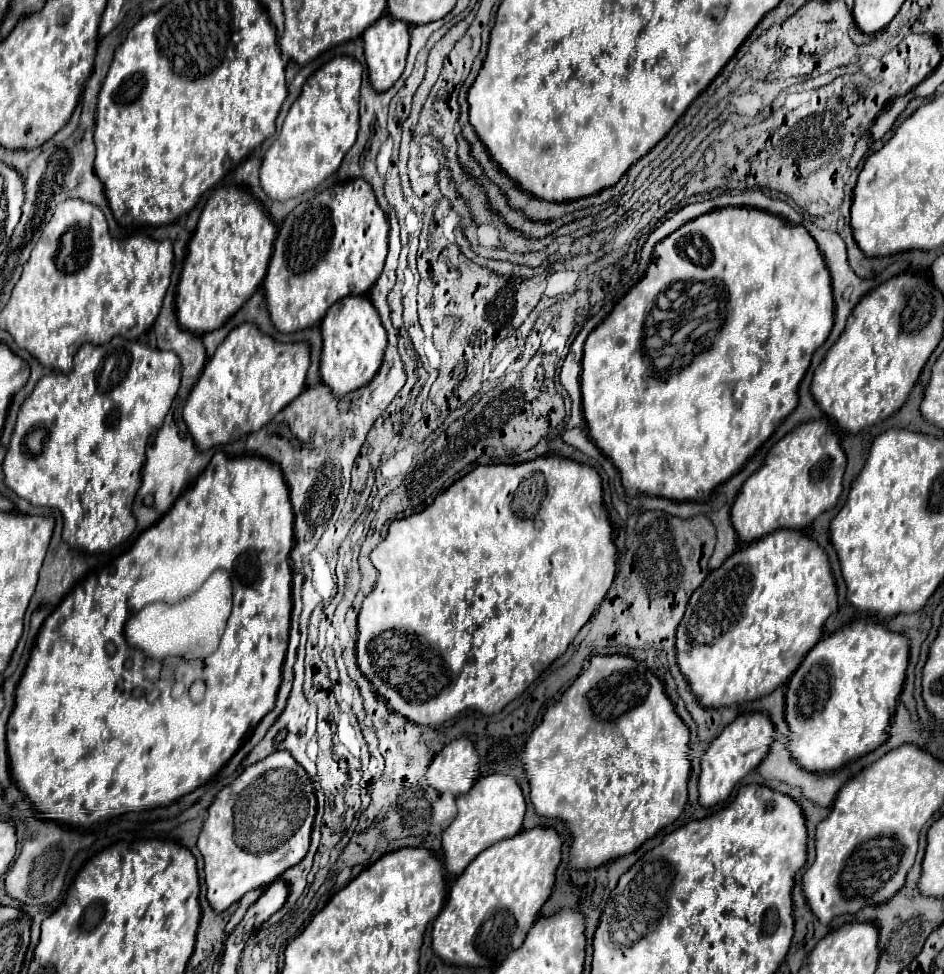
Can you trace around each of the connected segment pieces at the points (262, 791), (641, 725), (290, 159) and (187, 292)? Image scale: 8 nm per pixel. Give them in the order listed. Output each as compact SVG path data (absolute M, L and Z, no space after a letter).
M275 751L267 759L249 765L231 785L221 789L209 807L207 819L199 833L197 847L205 861L205 885L207 899L215 911L229 909L245 893L267 887L273 883L285 869L297 865L309 851L311 827L315 819L315 793L309 775L303 767L287 753Z
M595 655L563 697L545 711L541 725L531 733L523 765L531 785L531 803L537 815L559 817L573 835L571 867L587 869L633 853L647 839L671 825L687 803L689 729L675 713L665 685L635 659L623 655Z
M335 57L315 71L303 85L299 99L289 109L283 129L263 157L261 187L271 199L289 201L333 175L359 131L361 63L353 57Z
M235 185L217 189L205 203L205 209L199 217L199 223L189 243L189 253L181 271L181 281L177 287L179 325L187 327L187 331L195 331L195 335L203 335L219 329L229 317L233 317L261 285L273 253L273 241L275 241L275 225L271 217L265 213L265 209L261 207L261 203L253 199L249 191Z

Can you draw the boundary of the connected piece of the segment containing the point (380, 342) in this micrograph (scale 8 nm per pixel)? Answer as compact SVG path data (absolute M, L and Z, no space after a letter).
M345 297L335 303L321 323L321 333L321 379L337 397L367 385L375 377L387 349L387 335L379 313L367 297Z

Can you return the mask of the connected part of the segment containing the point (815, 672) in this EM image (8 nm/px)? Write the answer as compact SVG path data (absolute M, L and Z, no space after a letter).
M857 619L829 637L821 639L803 659L791 677L785 693L785 719L793 737L787 749L795 761L813 773L831 773L841 765L875 751L889 737L889 725L895 715L897 697L905 681L909 659L909 639L903 633L889 631L875 619Z

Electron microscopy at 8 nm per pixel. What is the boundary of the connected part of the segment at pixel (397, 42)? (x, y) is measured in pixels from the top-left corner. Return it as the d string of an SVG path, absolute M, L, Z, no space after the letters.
M383 15L363 33L363 45L373 87L387 91L405 69L409 25L391 15Z

